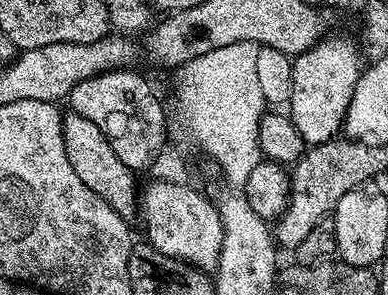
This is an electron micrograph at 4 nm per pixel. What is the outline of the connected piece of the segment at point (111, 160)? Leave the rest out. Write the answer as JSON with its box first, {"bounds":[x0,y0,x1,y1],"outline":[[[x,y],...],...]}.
{"bounds":[63,112,141,219],"outline":[[[74,112],[63,114],[63,139],[65,140],[65,150],[69,156],[69,164],[73,164],[73,172],[85,180],[92,192],[97,192],[109,208],[113,208],[122,218],[134,219],[137,214],[137,207],[141,202],[141,186],[135,183],[136,171],[130,170],[125,164],[121,164],[121,159],[117,157],[117,152],[113,152],[113,144],[93,124],[93,120],[85,120],[85,116]]]}

